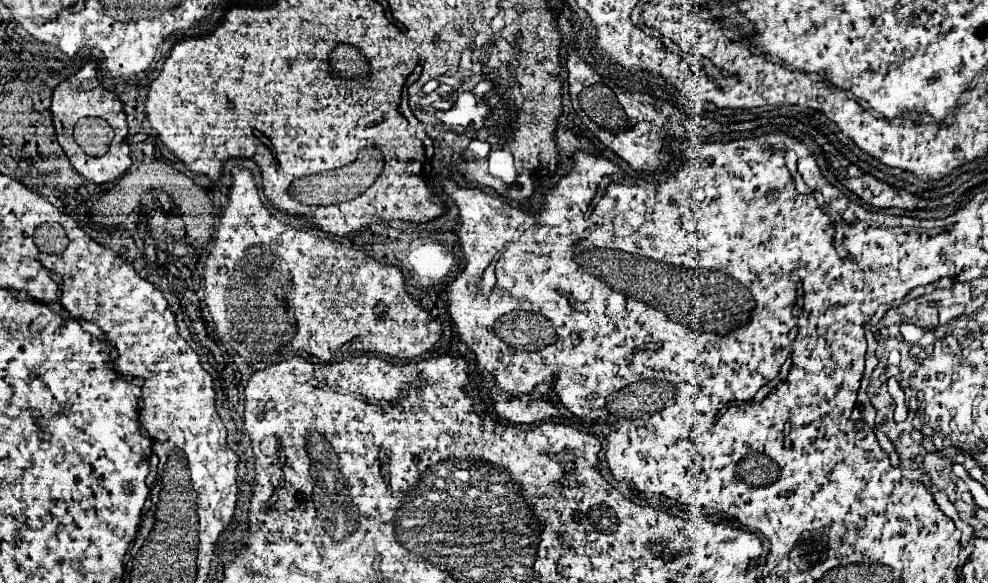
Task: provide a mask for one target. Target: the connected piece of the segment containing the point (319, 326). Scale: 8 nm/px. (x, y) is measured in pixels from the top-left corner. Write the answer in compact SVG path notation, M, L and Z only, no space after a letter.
M233 170L229 204L219 218L219 228L205 256L205 304L225 344L245 360L265 364L277 364L291 354L296 332L297 352L315 356L321 362L330 362L334 351L343 344L351 344L359 352L377 352L399 360L413 360L435 346L441 338L441 322L407 294L405 278L397 266L381 264L361 250L317 234L301 217L273 216L263 206L251 172Z

